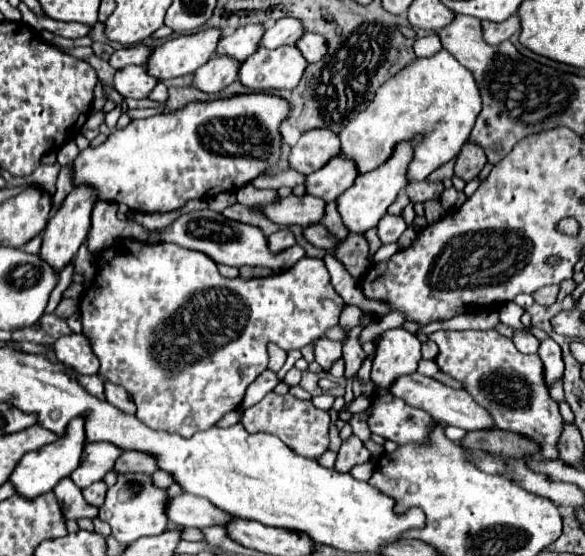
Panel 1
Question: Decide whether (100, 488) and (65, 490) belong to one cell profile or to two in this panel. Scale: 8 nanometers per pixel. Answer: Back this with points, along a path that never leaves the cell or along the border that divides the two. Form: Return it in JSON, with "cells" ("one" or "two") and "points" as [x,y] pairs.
{"cells":"two","points":[[82,489],[82,495],[84,496],[84,499],[86,499],[86,501],[90,503],[90,505],[95,505],[99,508]]}

